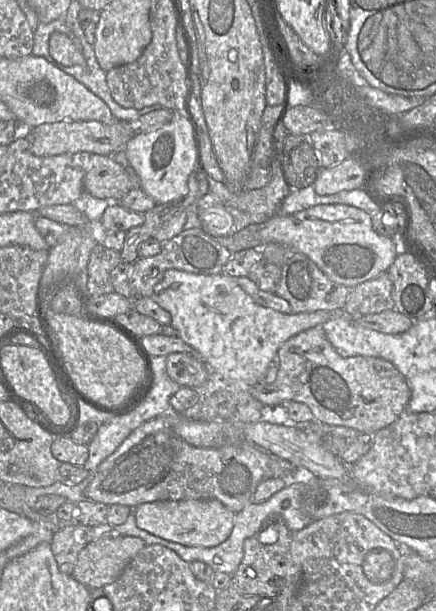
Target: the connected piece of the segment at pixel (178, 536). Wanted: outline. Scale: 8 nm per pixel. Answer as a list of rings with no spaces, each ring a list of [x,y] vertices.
[[[215,499],[155,501],[133,509],[138,528],[188,547],[210,548],[221,544],[231,534],[235,517],[232,510]]]

